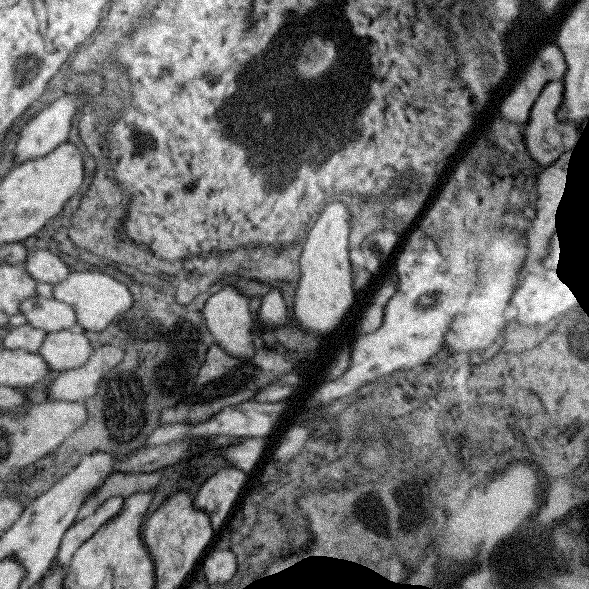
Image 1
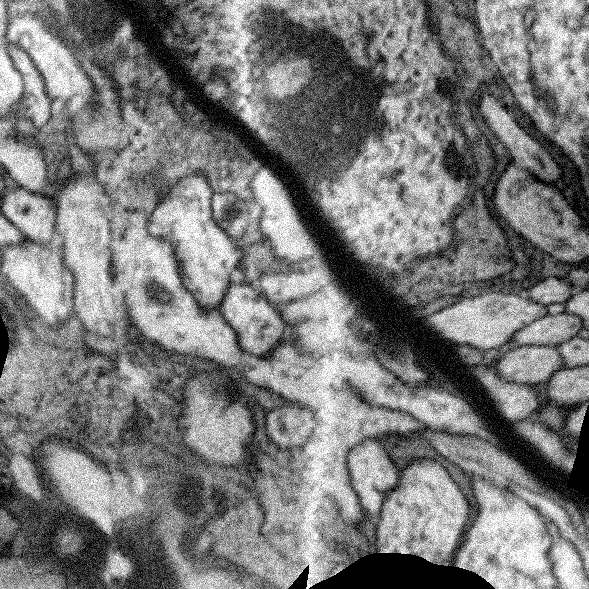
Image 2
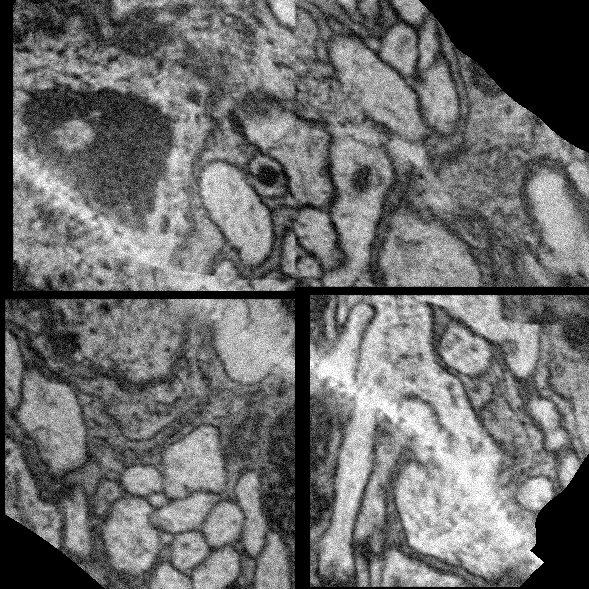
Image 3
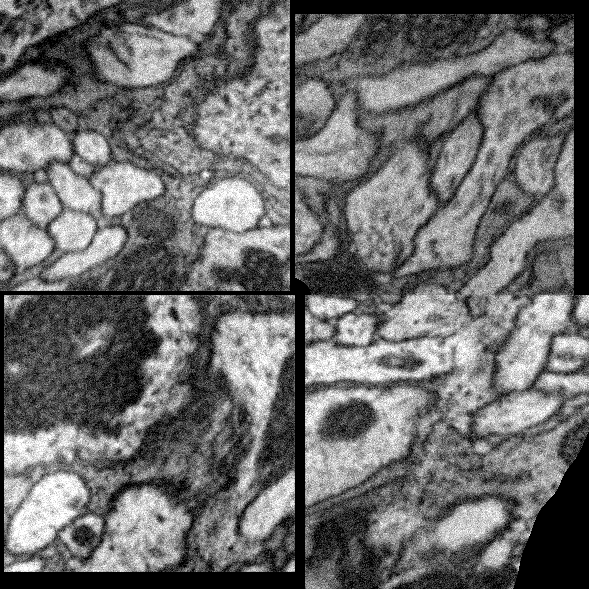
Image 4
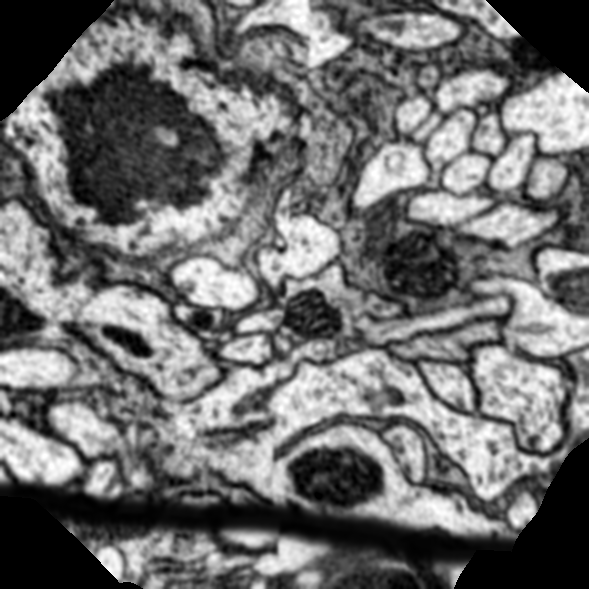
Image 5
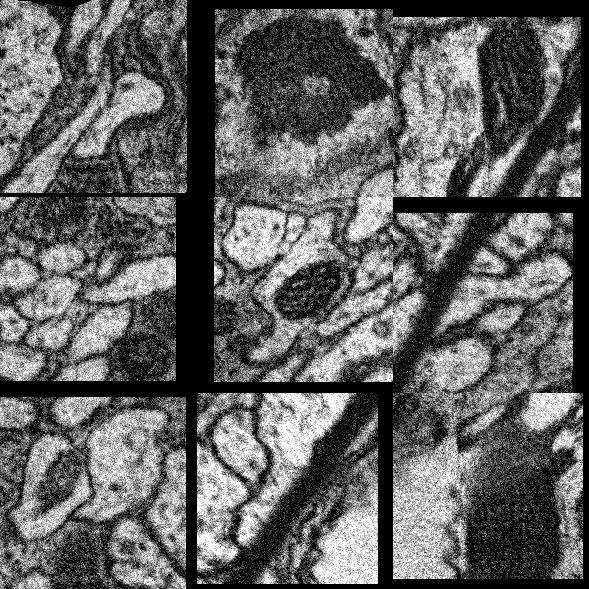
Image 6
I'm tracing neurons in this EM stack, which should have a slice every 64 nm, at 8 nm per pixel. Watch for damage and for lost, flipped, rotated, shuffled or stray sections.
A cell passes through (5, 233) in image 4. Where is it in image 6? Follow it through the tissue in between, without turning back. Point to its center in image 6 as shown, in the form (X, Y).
(16, 363)

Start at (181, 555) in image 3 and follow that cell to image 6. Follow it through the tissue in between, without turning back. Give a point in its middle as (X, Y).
(12, 329)

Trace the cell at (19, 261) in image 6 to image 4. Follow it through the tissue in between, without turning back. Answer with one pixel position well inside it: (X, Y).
(24, 146)

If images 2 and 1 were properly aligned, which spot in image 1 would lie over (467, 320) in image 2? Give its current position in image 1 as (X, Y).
(114, 299)

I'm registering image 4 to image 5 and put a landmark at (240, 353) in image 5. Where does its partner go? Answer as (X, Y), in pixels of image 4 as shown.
(376, 322)

